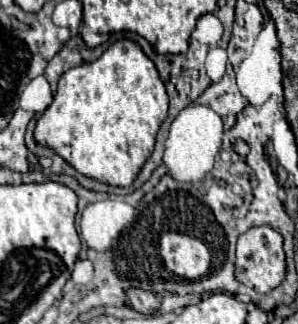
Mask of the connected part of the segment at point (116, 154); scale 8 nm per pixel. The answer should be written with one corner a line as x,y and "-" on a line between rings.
131,39
115,41
103,55
89,65
77,65
65,71
59,79
53,103
39,117
35,127
35,139
41,145
55,149
75,171
109,185
129,187
137,177
139,169
153,153
155,135
167,117
169,97
163,81
159,81
159,71
153,61
143,53
143,49

